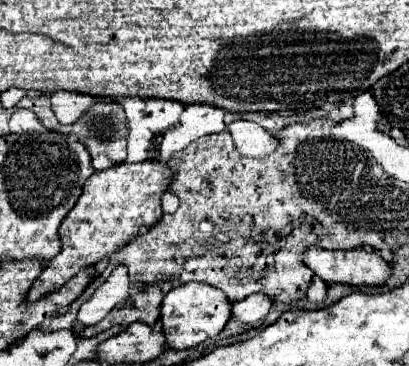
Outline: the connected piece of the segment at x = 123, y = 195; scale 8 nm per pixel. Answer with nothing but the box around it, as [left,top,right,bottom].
[25,160,173,302]

